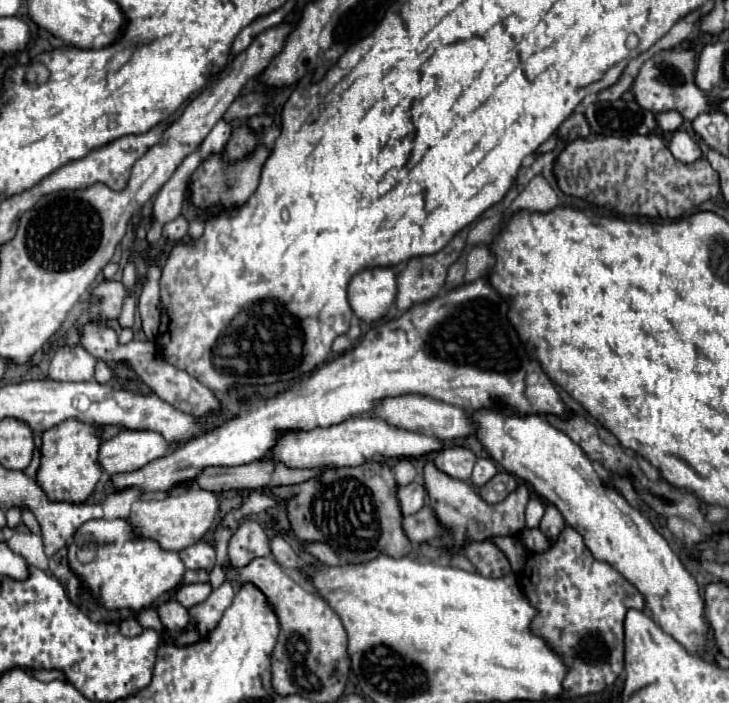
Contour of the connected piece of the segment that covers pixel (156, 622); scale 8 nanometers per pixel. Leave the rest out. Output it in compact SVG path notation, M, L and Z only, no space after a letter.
M143 609L143 611L139 611L137 615L137 621L147 629L155 629L159 635L165 635L167 633L167 629L163 627L163 623L161 623L161 619L159 619L159 613L155 611L155 609Z

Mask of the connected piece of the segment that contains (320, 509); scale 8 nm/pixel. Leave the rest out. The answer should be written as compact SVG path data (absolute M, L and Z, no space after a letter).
M365 461L359 467L329 467L321 475L307 479L299 485L281 485L269 489L275 497L287 501L287 515L295 535L307 543L327 543L339 555L343 563L365 563L375 559L381 553L389 553L391 557L409 555L411 543L401 527L401 509L397 499L397 483L389 465L379 461Z

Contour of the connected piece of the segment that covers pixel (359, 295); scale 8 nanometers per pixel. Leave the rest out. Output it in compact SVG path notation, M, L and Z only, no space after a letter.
M375 267L353 275L347 287L347 297L353 313L367 323L385 317L397 297L397 279L393 269Z

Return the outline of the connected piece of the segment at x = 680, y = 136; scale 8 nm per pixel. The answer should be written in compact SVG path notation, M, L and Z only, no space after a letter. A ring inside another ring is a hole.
M675 131L673 133L669 149L671 149L673 157L679 159L681 163L695 163L697 159L703 157L701 147L685 131Z

